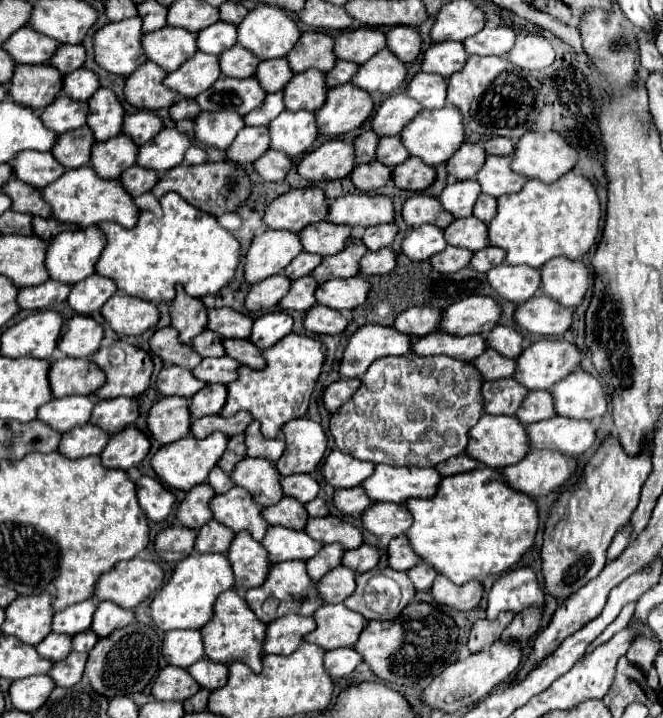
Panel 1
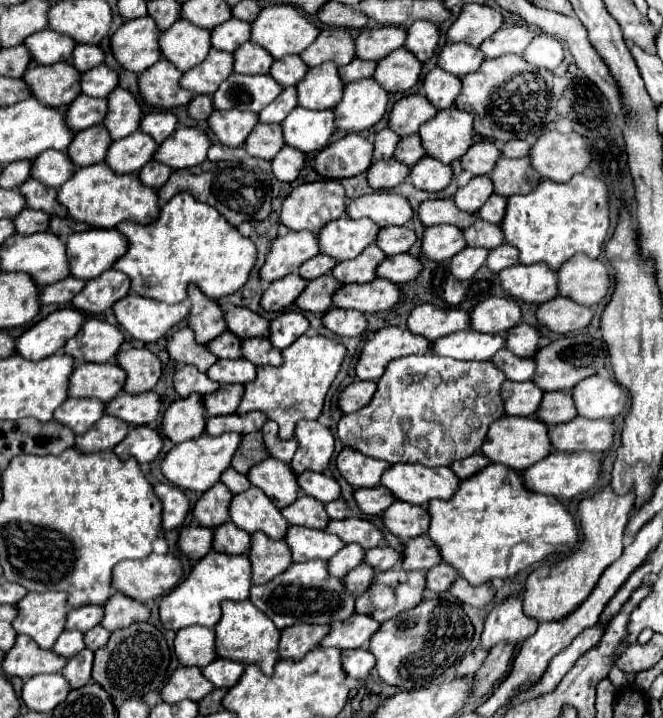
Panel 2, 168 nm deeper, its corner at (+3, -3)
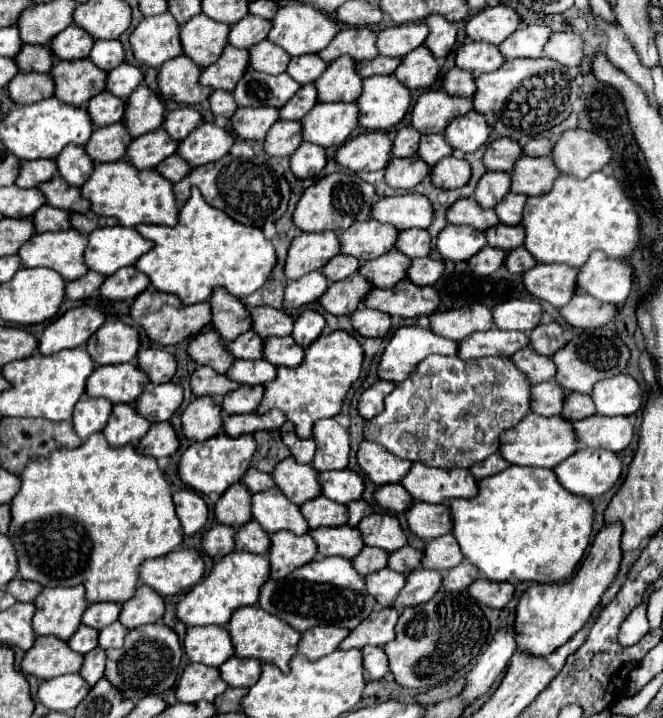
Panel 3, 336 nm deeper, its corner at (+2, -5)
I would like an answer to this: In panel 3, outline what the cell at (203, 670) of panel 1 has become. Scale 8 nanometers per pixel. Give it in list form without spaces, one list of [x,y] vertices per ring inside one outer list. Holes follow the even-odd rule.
[[[231,656],[219,670],[221,670],[221,678],[225,678],[225,682],[231,688],[241,688],[241,686],[249,688],[261,676],[261,662],[257,658]]]

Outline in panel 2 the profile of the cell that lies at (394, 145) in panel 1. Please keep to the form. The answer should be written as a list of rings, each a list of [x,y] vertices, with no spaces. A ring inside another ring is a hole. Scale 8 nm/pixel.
[[[412,134],[412,136],[404,136],[400,140],[400,144],[394,150],[394,158],[406,166],[416,164],[416,160],[420,160],[424,156],[424,148],[420,144],[420,136]]]

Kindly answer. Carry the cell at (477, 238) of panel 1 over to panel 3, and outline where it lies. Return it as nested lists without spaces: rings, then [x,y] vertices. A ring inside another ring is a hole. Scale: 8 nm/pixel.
[[[499,224],[495,228],[491,228],[487,234],[487,240],[489,240],[489,246],[495,246],[495,248],[501,248],[501,250],[509,250],[511,246],[519,248],[523,246],[525,242],[525,228],[519,224],[519,226],[505,226],[505,224]]]

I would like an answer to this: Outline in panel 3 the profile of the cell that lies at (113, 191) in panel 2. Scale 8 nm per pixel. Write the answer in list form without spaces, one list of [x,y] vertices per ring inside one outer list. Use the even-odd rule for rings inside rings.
[[[117,160],[109,164],[97,164],[93,176],[81,186],[85,198],[91,200],[97,216],[113,216],[121,226],[137,224],[165,224],[175,226],[179,222],[177,198],[173,194],[173,182],[163,178],[155,168],[137,170],[129,160]]]

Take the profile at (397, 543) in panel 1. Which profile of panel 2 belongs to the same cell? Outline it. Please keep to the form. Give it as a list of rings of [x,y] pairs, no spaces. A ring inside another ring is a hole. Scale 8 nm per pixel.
[[[426,534],[416,536],[404,544],[402,564],[400,566],[418,566],[420,570],[434,568],[440,562],[440,554],[436,546],[426,538]]]

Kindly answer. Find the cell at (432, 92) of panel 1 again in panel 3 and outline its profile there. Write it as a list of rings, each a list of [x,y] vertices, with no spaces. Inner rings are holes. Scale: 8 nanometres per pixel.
[[[453,68],[445,74],[443,78],[443,90],[451,96],[473,96],[477,86],[475,86],[475,76],[469,70],[463,68]]]

